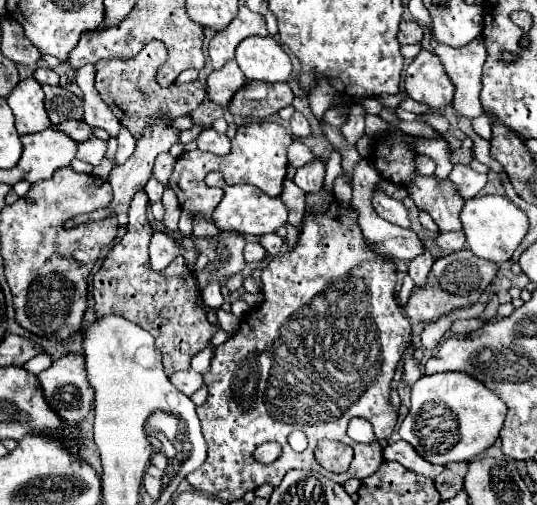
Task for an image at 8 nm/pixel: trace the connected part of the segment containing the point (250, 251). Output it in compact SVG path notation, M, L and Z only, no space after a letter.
M257 242L247 244L243 256L245 256L245 262L247 264L257 264L257 262L261 262L265 258L265 248L261 244L257 244Z

